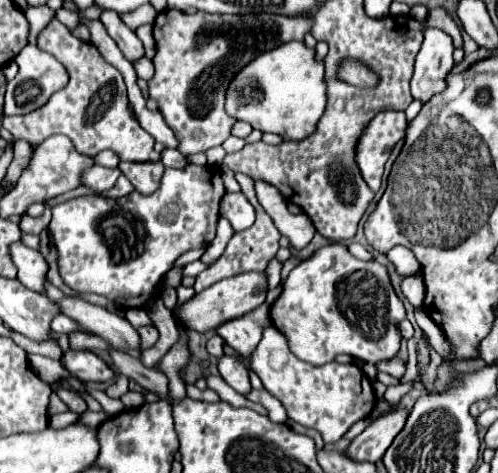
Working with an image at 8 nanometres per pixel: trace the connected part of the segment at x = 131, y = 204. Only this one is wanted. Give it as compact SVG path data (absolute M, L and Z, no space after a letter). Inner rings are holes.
M188 164L182 170L166 168L160 188L150 196L140 192L130 192L126 198L100 198L100 196L80 196L62 202L52 208L50 230L54 236L56 250L60 254L58 266L60 276L66 286L76 292L94 292L106 296L122 308L146 306L158 294L158 282L174 264L174 260L192 250L208 246L216 236L216 226L220 220L220 200L226 194L222 182L222 170L216 166L194 166Z

